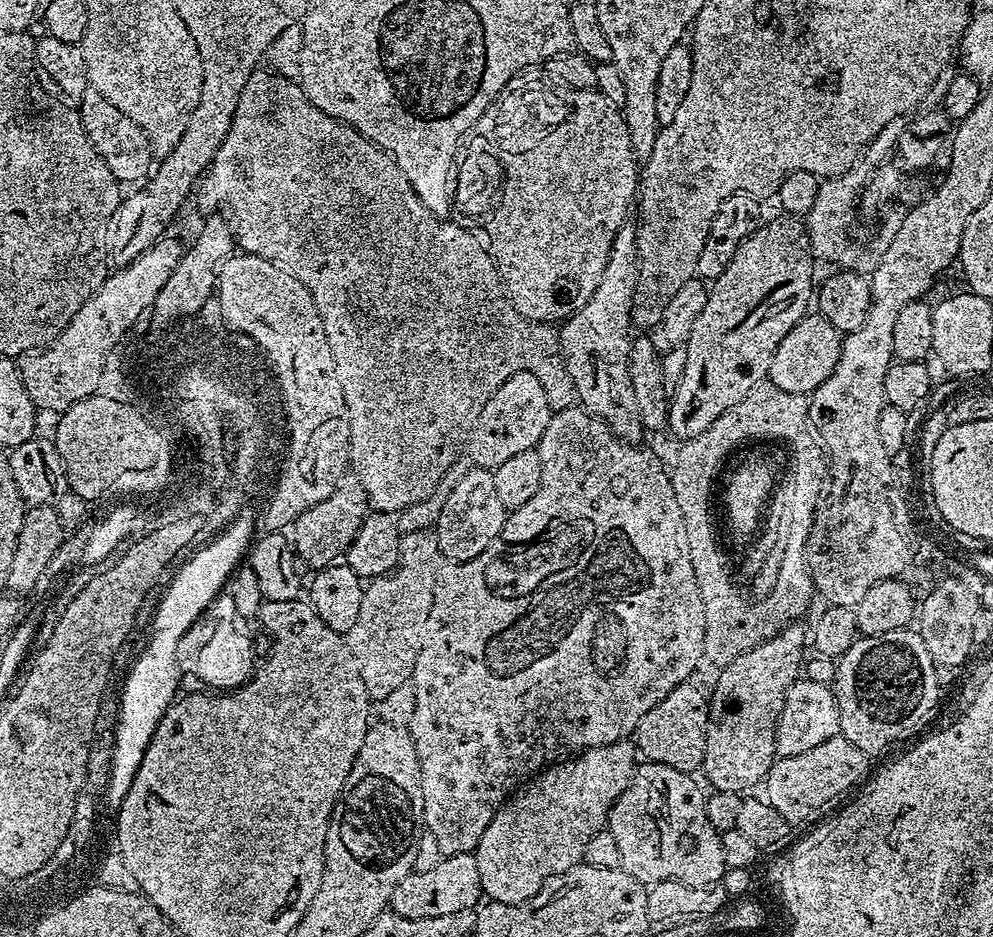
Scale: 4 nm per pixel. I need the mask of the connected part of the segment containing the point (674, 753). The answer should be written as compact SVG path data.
M676 684L669 692L664 692L640 717L632 728L632 740L645 761L653 764L671 764L684 766L688 759L693 759L700 739L700 722L702 719L702 692L692 684Z

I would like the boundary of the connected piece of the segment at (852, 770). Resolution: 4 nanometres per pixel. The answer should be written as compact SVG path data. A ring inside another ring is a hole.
M833 734L817 744L811 744L787 754L780 754L784 756L778 757L764 776L764 799L792 826L796 826L799 820L806 819L811 812L818 811L823 804L830 803L839 792L846 791L851 784L859 785L862 777L869 771L869 753L854 746L854 742L850 742L845 736Z

